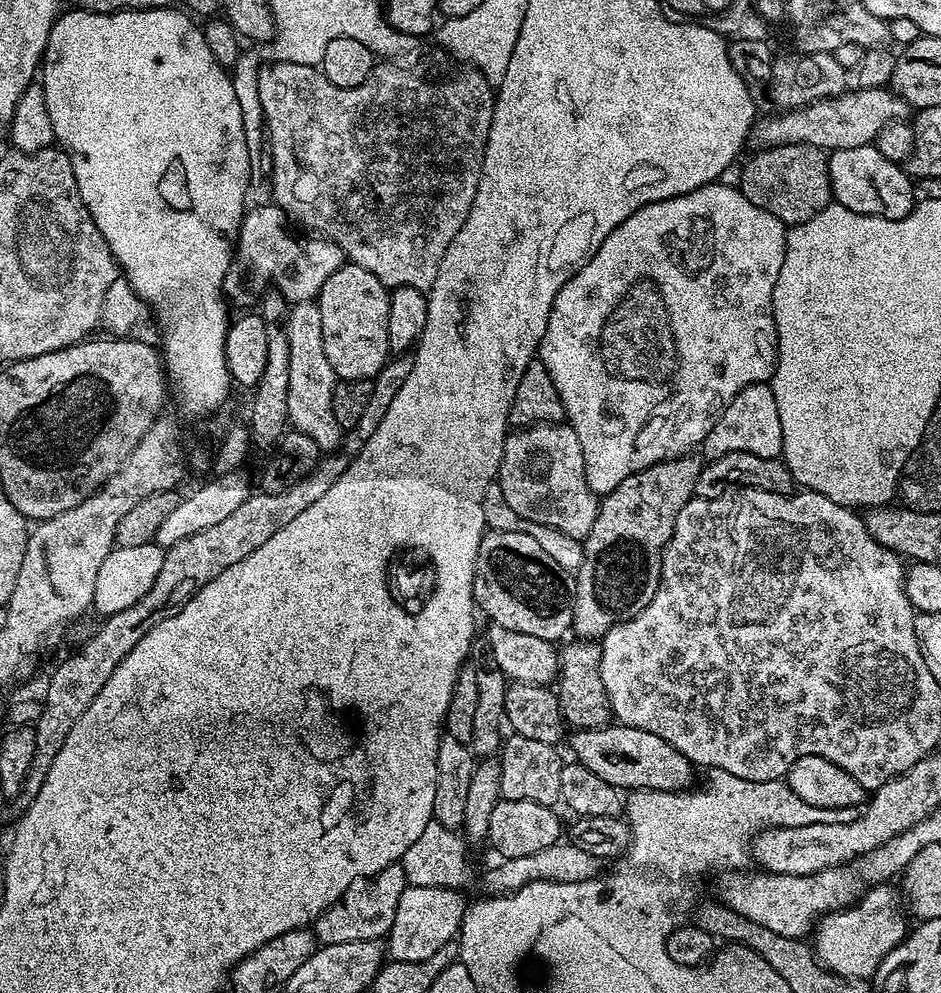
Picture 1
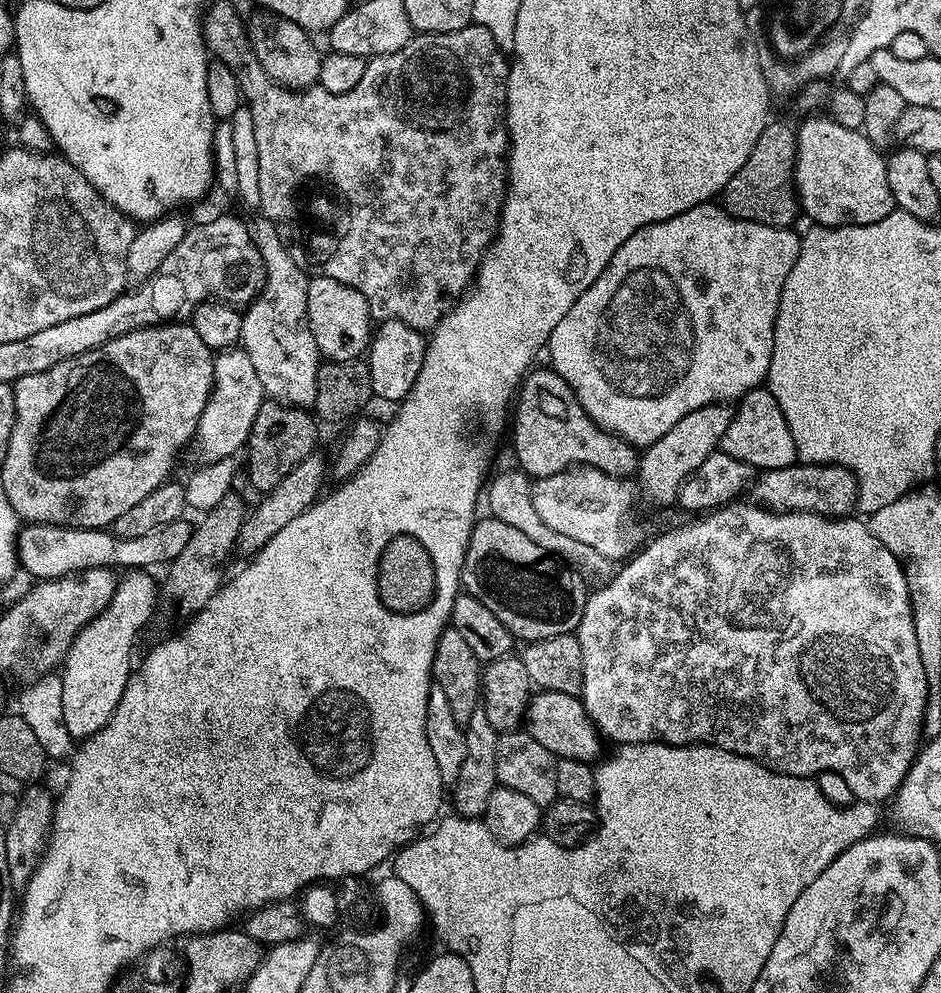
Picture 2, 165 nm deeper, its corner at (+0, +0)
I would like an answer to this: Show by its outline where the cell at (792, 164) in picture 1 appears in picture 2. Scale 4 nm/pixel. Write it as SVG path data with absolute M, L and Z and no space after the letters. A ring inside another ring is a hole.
M773 119L758 134L758 142L754 150L750 150L750 158L730 178L730 182L724 187L722 193L722 207L734 218L749 220L759 224L769 224L775 228L786 228L795 225L796 212L798 216L798 197L796 194L796 128L793 125L783 124L782 121Z

